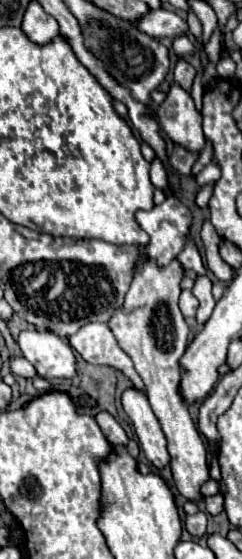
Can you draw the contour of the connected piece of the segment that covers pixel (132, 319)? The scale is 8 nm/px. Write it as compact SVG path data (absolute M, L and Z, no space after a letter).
M152 261L144 263L142 269L136 271L132 279L124 305L116 309L116 313L108 321L108 327L112 329L118 345L134 361L134 367L146 385L146 395L150 399L152 411L156 413L164 429L164 435L168 439L170 467L172 467L176 489L190 501L204 501L204 495L200 489L210 479L208 449L190 419L188 407L184 405L178 393L178 383L180 383L178 359L188 345L188 333L190 333L178 309L182 275L184 275L184 269L180 267L178 261L172 261L166 267L156 267L152 265Z

